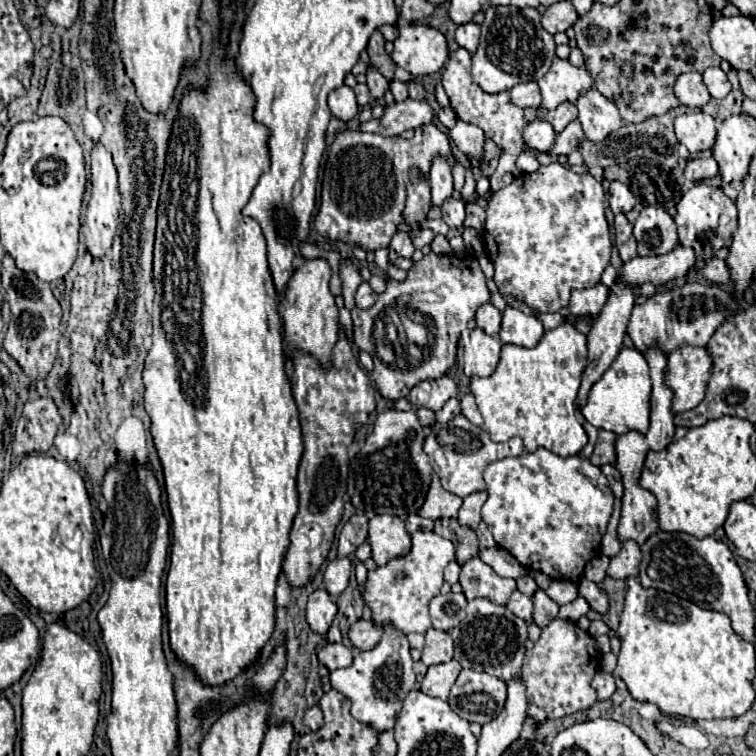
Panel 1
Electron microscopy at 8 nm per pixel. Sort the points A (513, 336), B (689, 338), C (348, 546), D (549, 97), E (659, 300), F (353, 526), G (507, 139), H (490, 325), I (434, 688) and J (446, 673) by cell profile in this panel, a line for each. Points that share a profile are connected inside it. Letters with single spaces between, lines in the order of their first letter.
A
B E
C F
D
G
H
I J

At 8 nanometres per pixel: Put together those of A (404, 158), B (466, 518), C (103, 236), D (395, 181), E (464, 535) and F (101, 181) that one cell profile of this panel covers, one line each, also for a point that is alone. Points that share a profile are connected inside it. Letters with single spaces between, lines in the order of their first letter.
A D
B
C F
E

